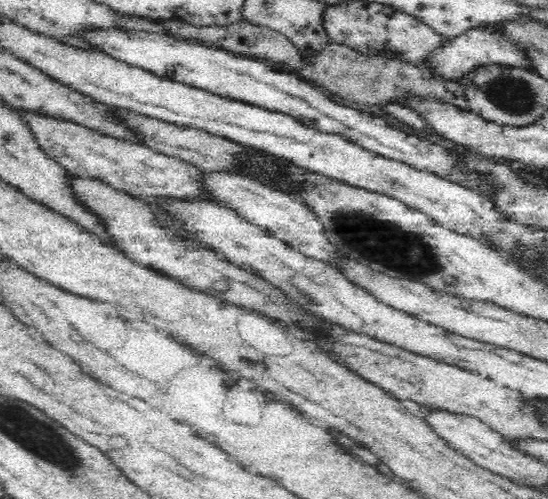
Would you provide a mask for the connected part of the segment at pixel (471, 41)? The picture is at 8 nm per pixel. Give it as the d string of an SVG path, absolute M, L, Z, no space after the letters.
M478 27L466 30L460 36L452 37L442 48L434 52L430 58L429 68L440 78L458 81L470 71L477 69L479 65L506 64L514 67L524 66L526 68L525 54L521 48L515 47L507 38L491 27Z

